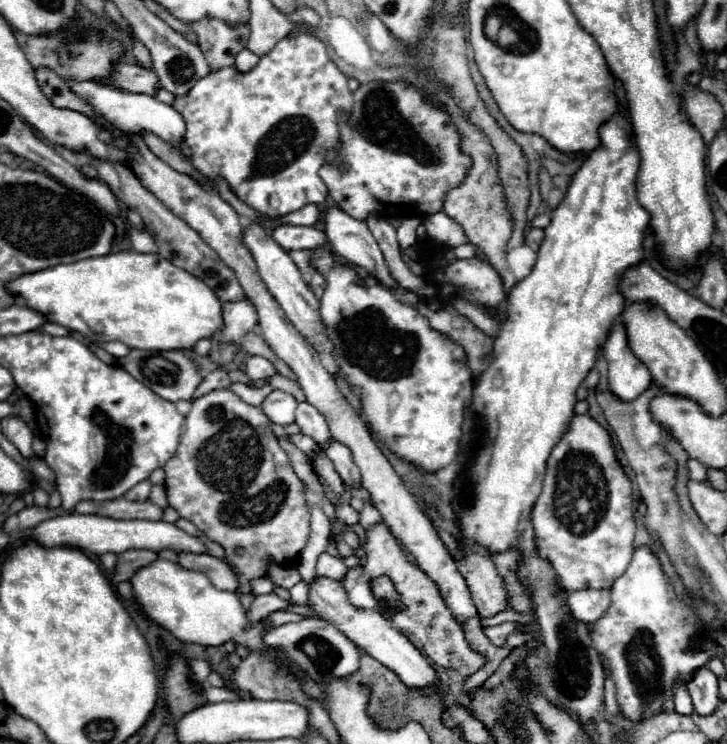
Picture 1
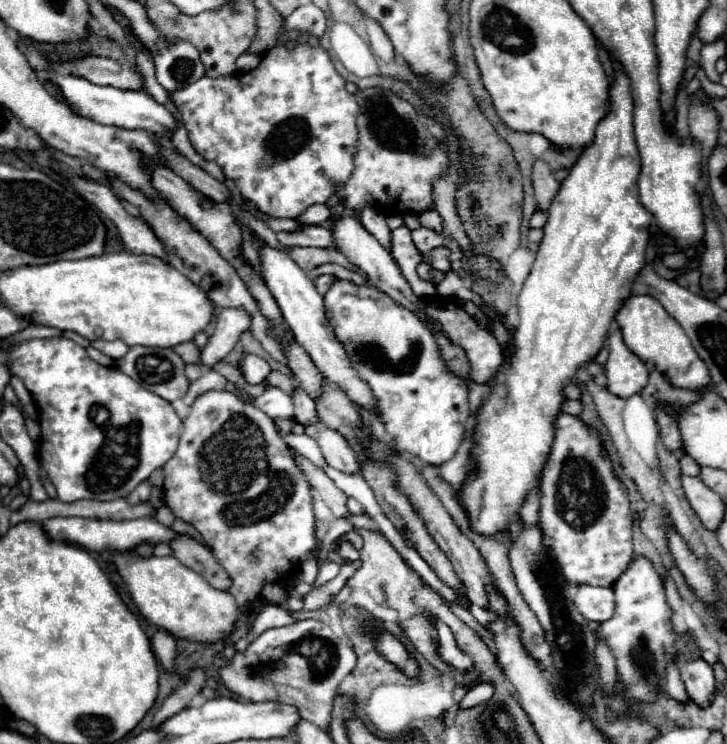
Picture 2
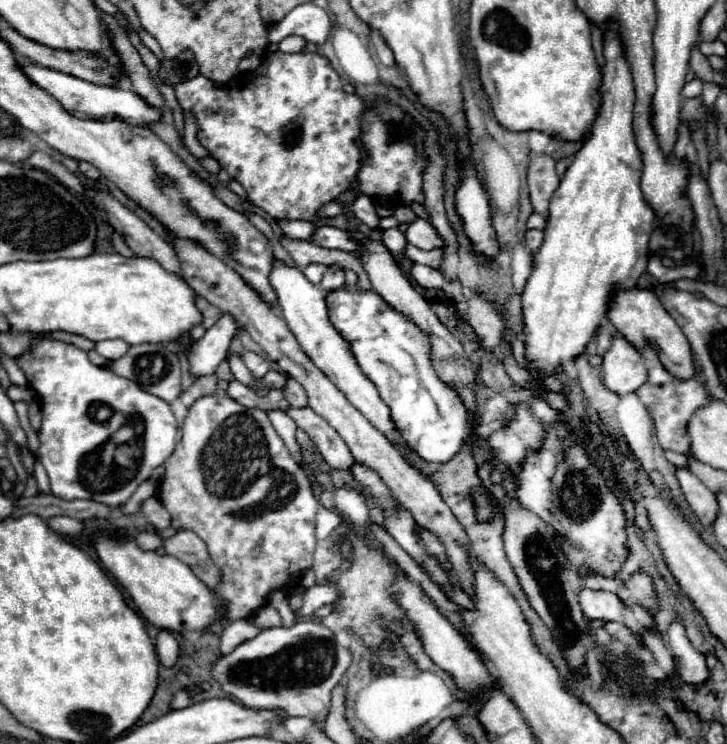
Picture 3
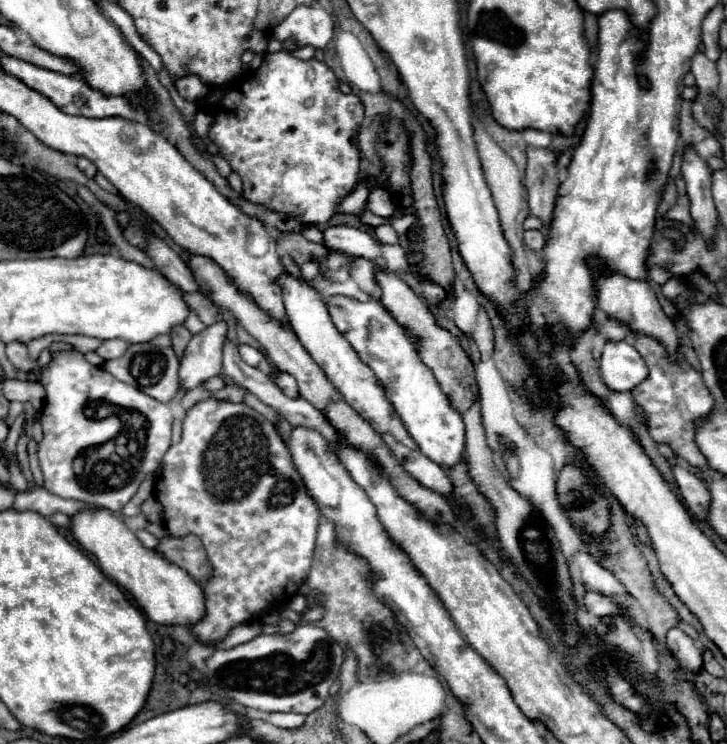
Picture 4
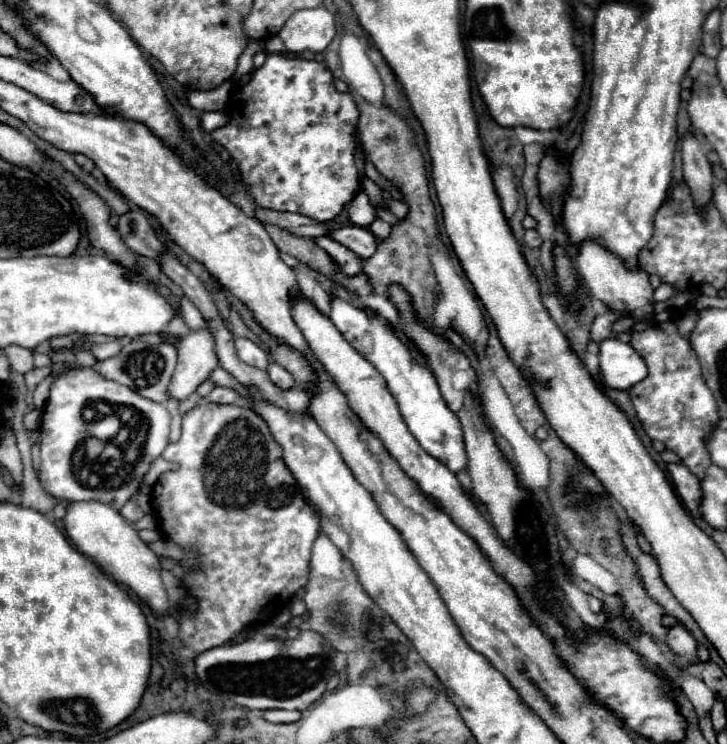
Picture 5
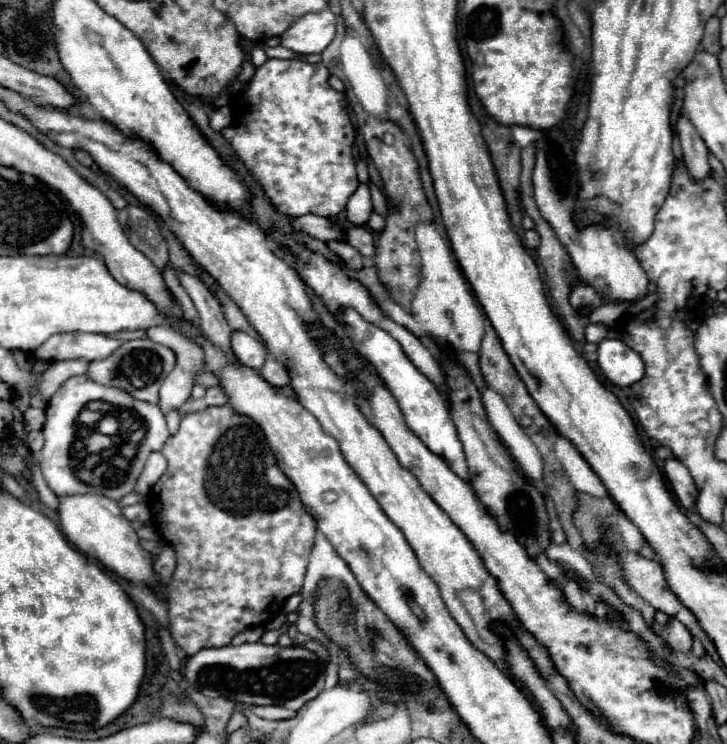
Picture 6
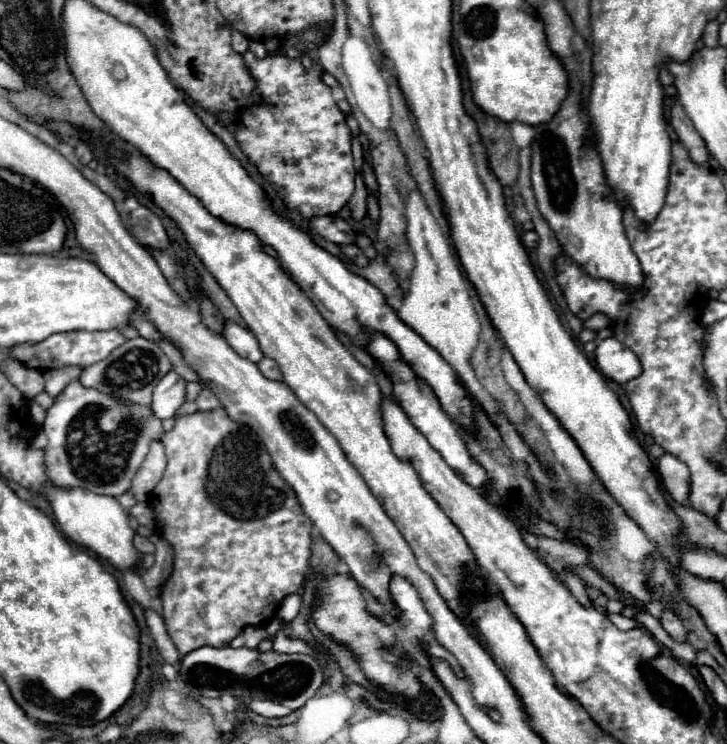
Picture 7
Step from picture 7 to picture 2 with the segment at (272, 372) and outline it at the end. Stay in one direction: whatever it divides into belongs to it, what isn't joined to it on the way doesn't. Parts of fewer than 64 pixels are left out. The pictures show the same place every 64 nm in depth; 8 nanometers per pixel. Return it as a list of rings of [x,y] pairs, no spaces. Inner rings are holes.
[[[296,388],[296,394],[292,396],[292,400],[294,400],[294,418],[298,424],[308,426],[312,424],[312,420],[320,420],[320,416],[316,414],[316,404],[314,400],[308,398],[306,392]]]

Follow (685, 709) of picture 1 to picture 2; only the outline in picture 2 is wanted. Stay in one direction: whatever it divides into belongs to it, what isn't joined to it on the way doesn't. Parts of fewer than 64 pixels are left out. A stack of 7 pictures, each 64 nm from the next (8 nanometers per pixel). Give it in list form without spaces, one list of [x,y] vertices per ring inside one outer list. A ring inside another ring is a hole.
[[[674,662],[668,664],[668,676],[666,676],[666,686],[664,686],[666,694],[674,700],[678,700],[680,704],[688,704],[688,694],[684,688],[684,682],[680,680],[680,672],[674,666]]]

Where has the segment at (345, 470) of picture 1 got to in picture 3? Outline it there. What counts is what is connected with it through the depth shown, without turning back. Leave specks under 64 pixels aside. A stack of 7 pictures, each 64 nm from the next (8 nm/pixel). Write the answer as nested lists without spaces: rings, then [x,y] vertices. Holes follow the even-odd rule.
[[[290,408],[286,414],[296,420],[296,426],[302,428],[312,442],[316,442],[316,448],[332,468],[352,468],[354,456],[350,448],[344,444],[344,440],[340,440],[338,432],[332,426],[328,426],[324,418],[312,412],[312,408]]]

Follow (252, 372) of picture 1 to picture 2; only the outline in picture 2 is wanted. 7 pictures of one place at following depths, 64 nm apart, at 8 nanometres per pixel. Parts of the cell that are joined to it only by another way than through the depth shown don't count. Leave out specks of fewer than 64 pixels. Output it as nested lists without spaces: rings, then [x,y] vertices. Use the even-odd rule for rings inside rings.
[[[246,354],[242,360],[242,370],[244,370],[244,378],[248,384],[260,384],[266,380],[266,376],[272,372],[270,364],[254,354]]]

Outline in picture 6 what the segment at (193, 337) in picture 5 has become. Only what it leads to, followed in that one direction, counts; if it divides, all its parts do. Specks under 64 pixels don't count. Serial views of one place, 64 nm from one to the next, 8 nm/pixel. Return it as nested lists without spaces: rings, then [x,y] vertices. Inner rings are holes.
[[[156,326],[156,328],[148,328],[146,332],[152,342],[172,348],[178,356],[176,368],[168,374],[168,378],[164,380],[164,384],[160,388],[158,404],[160,404],[162,412],[166,414],[174,408],[180,408],[190,398],[196,374],[202,372],[206,366],[204,348],[196,340],[186,338],[184,334],[180,334],[178,330],[170,328],[170,326]]]

